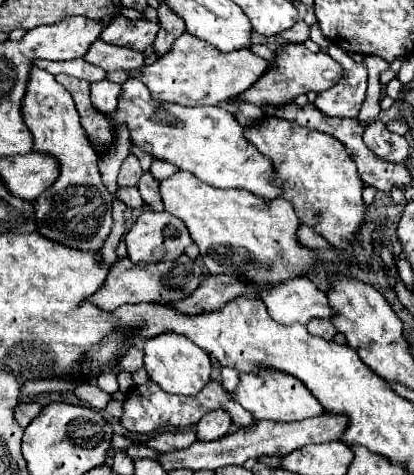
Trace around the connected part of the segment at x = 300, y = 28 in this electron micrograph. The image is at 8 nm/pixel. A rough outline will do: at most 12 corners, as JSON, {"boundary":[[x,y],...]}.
{"boundary":[[299,21],[295,27],[281,31],[289,43],[303,43],[309,39],[309,25]]}

